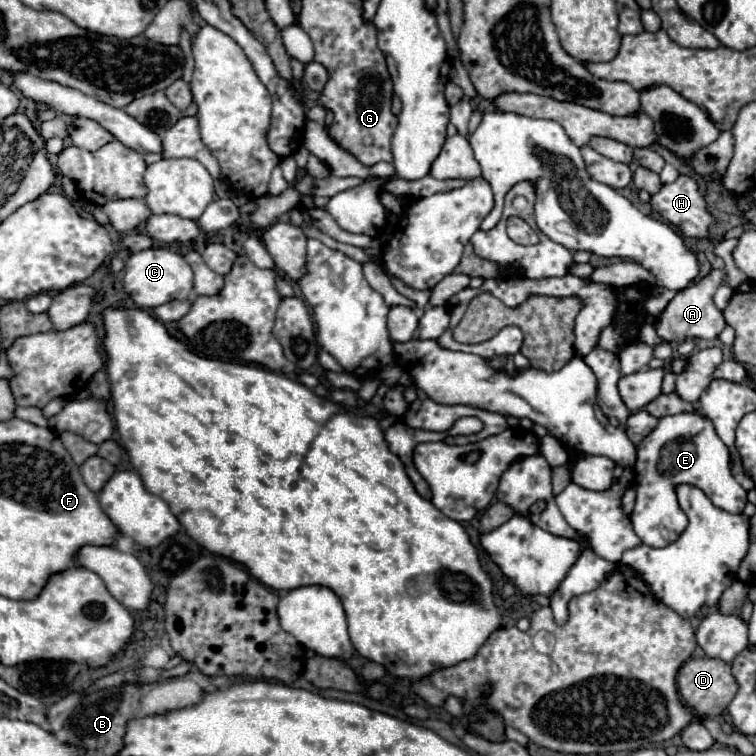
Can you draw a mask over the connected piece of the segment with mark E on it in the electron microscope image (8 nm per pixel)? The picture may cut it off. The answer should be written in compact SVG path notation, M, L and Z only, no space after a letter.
M695 413L661 417L659 425L637 447L633 473L637 501L631 513L631 523L639 539L649 547L665 547L673 543L687 527L687 517L681 511L675 495L677 485L689 483L699 487L715 507L727 513L743 513L747 503L747 491L731 475L729 449L715 433L713 423Z

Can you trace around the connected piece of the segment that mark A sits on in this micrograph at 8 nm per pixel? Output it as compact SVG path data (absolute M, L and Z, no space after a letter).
M711 269L711 273L699 281L693 281L693 285L685 287L683 291L677 291L677 295L669 301L669 305L661 311L659 321L657 321L657 337L661 341L671 343L671 341L685 341L691 337L699 339L717 339L721 331L715 331L715 303L713 295L715 289L723 283L723 269Z

